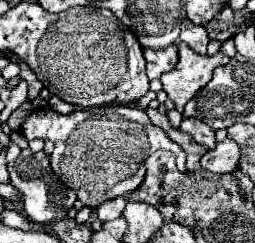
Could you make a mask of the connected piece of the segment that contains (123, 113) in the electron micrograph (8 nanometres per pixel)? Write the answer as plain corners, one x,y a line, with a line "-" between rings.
103,105
87,111
77,109
67,115
43,107
25,119
21,133
29,141
49,139
55,143
51,169
67,187
75,189
77,199
91,209
113,197
135,191
145,175
145,159
157,149
175,153
179,171
185,171
185,151
173,143
161,127
155,127
141,107

